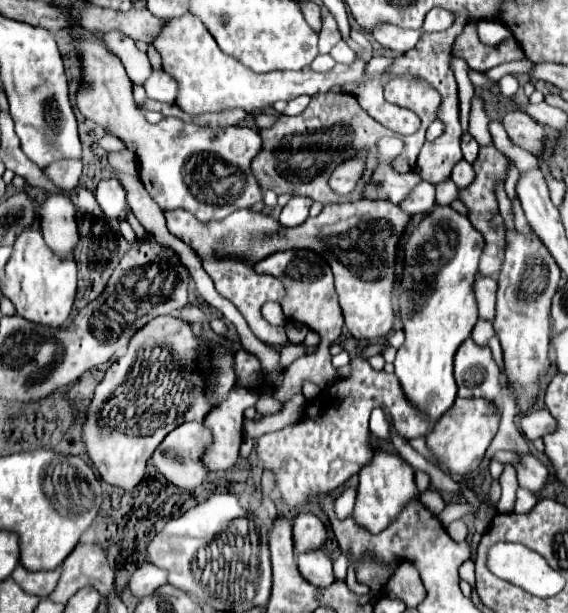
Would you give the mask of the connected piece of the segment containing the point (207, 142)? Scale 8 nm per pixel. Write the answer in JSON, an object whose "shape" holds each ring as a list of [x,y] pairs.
{"shape":[[[75,29],[73,33],[83,35],[77,43],[85,63],[83,87],[77,95],[79,111],[124,143],[137,145],[139,177],[163,211],[185,209],[199,221],[221,221],[233,211],[251,207],[263,199],[249,167],[261,149],[261,137],[255,129],[241,125],[203,127],[177,117],[165,117],[161,125],[149,125],[133,101],[131,81],[123,63],[103,47],[95,33],[83,29]]]}

